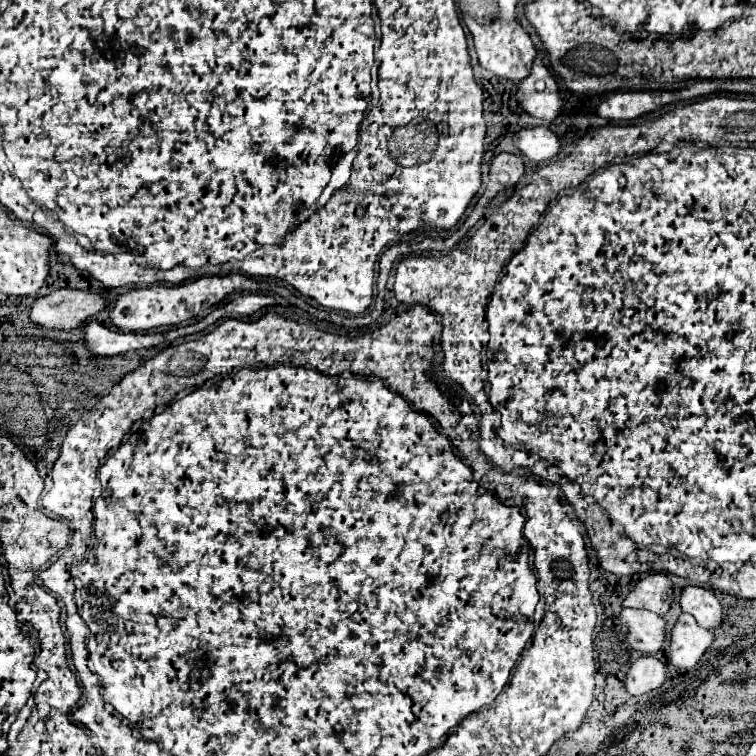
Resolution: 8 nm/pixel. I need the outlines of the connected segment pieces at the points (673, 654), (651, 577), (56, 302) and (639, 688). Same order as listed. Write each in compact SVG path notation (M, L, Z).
M680 613L672 627L672 639L666 653L668 663L682 669L694 667L702 653L710 647L712 639L714 635L708 629L700 627L692 615Z
M646 573L624 597L622 607L648 609L664 615L672 605L672 581L664 573Z
M52 289L48 295L34 299L34 305L30 309L30 321L44 329L74 329L84 321L88 321L90 317L94 317L104 307L106 301L96 293L88 293L80 289Z
M648 655L648 657L640 657L636 661L630 663L630 673L624 675L624 687L630 695L642 695L648 691L658 689L666 679L666 665Z

